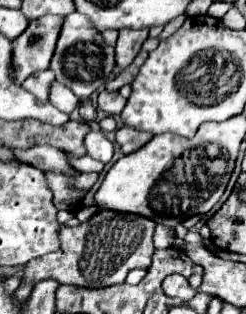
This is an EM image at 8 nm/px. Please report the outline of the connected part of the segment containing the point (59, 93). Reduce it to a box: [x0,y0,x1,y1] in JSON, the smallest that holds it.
[50,82,80,114]

